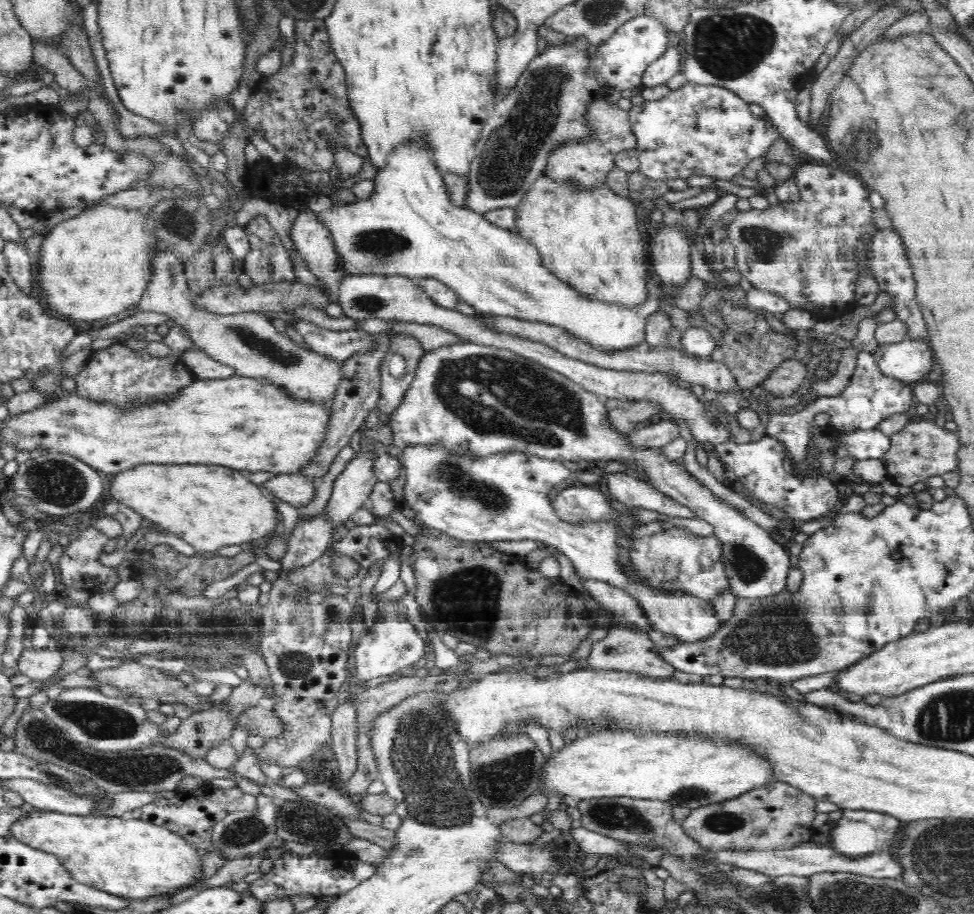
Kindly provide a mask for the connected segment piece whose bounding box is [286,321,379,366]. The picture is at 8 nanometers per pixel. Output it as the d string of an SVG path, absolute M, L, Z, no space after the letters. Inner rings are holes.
M288 321L304 338L306 346L315 354L344 366L356 355L369 355L379 347L377 335L357 329L330 331L305 321Z

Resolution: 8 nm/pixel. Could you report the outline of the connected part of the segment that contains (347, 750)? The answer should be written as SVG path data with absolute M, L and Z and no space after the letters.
M341 701L331 716L330 747L339 762L339 777L343 786L357 769L357 727L357 710L354 702Z

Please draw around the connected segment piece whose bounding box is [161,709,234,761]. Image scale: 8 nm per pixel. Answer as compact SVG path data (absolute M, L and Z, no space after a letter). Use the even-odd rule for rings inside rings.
M222 709L193 713L182 719L177 731L162 739L161 744L194 761L204 761L215 746L230 738L233 725L234 717Z

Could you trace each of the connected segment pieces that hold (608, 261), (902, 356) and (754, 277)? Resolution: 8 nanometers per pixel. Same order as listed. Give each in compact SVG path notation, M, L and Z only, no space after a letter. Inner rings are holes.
M543 171L522 200L514 206L514 226L523 239L536 246L542 264L560 280L577 287L592 298L604 302L622 302L630 306L649 297L645 282L647 253L636 225L637 208L636 202L618 194L606 183L594 182L592 186L586 186L584 182L577 182L577 179L554 178L549 171Z
M905 340L892 346L879 346L871 356L884 376L906 384L920 382L936 369L933 354L925 341Z
M812 162L812 164L806 164L802 167L798 167L796 168L796 172L795 172L795 176L794 176L794 181L797 185L799 185L799 191L801 194L801 199L798 202L795 203L782 203L779 202L777 205L774 206L770 206L768 207L766 210L763 211L759 211L759 210L754 210L754 209L750 209L748 211L740 211L738 213L738 216L736 216L736 218L727 226L727 237L728 239L730 239L730 242L732 243L732 246L735 248L735 257L737 260L737 267L738 267L738 271L741 273L742 276L744 276L744 278L747 278L751 284L756 287L757 289L760 290L767 290L770 292L774 292L776 294L779 294L780 296L783 296L784 298L787 298L788 300L790 300L791 305L793 306L794 309L800 309L800 308L806 308L806 310L810 313L810 314L814 314L814 316L816 316L816 318L822 318L822 320L826 321L826 318L832 318L832 316L840 316L840 314L844 314L844 312L846 312L846 308L848 308L848 304L850 304L850 302L854 301L854 280L856 280L856 274L859 272L859 268L856 268L856 263L854 263L854 246L856 246L856 242L858 242L858 238L860 238L860 236L866 236L866 243L867 243L867 238L870 237L872 234L874 234L874 232L877 230L877 228L874 226L874 223L872 223L872 206L869 203L868 200L868 195L870 190L868 190L868 188L866 188L866 186L864 186L864 184L862 184L862 181L858 180L858 177L844 172L844 171L839 171L835 166L833 165L829 165L829 164L825 164L825 163L821 163L821 162Z

